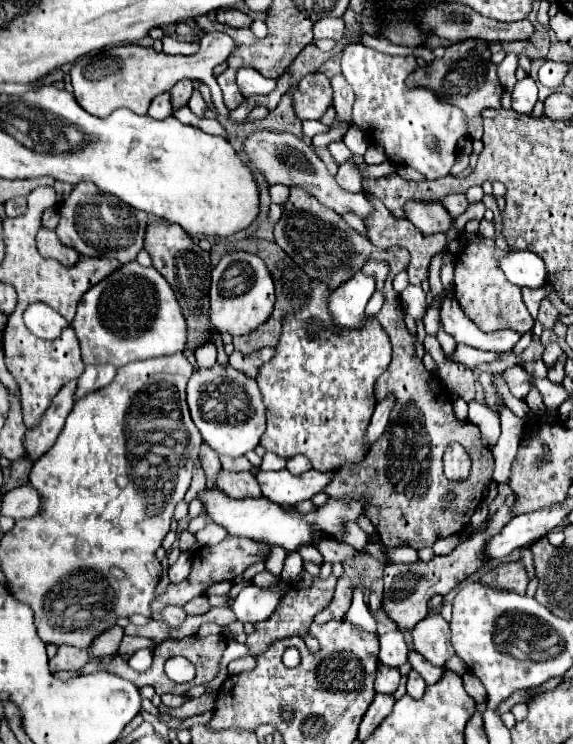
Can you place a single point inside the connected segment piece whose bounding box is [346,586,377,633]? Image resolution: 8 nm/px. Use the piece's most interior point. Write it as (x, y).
(358, 614)

